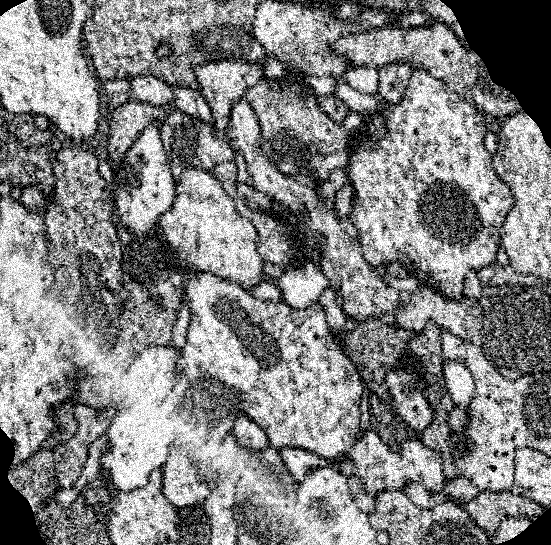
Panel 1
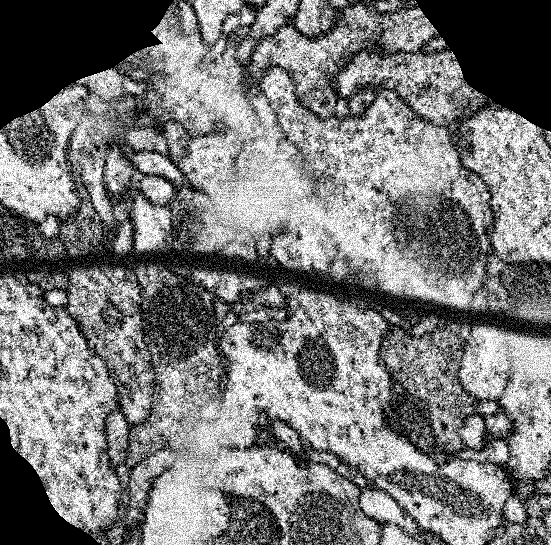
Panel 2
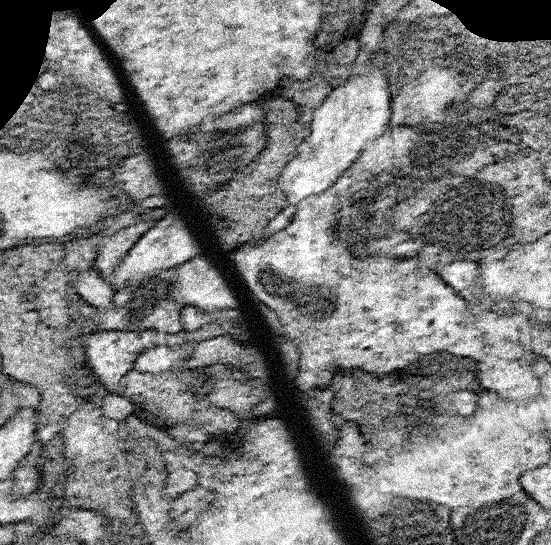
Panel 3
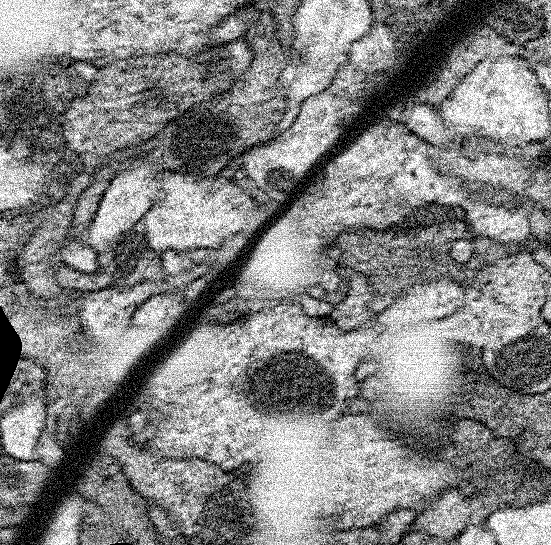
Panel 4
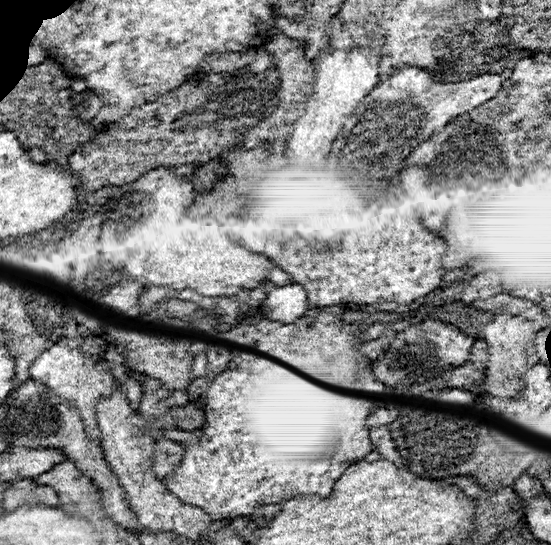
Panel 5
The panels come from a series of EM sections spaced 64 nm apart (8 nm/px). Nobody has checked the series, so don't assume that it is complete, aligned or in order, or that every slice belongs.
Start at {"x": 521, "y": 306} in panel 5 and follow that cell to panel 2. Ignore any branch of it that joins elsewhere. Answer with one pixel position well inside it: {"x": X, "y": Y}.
{"x": 515, "y": 510}

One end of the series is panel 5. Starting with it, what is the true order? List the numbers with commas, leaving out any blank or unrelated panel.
5, 1, 3, 4, 2

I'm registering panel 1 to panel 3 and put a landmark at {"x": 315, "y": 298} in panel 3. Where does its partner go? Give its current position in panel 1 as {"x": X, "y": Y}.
{"x": 261, "y": 341}

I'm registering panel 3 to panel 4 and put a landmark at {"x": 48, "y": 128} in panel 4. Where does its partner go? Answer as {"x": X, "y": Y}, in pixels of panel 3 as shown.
{"x": 106, "y": 169}

